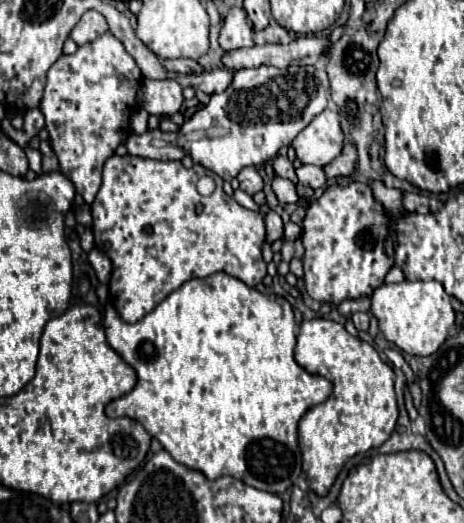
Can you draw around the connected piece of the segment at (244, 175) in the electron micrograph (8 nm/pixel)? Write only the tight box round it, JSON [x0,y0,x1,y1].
[238,168,262,196]

